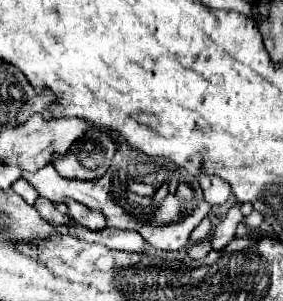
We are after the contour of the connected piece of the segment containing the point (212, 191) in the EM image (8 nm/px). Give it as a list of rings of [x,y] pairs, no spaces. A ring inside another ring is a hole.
[[[205,170],[199,172],[199,184],[203,188],[203,196],[209,204],[223,204],[231,196],[231,186],[219,176],[211,176]]]

